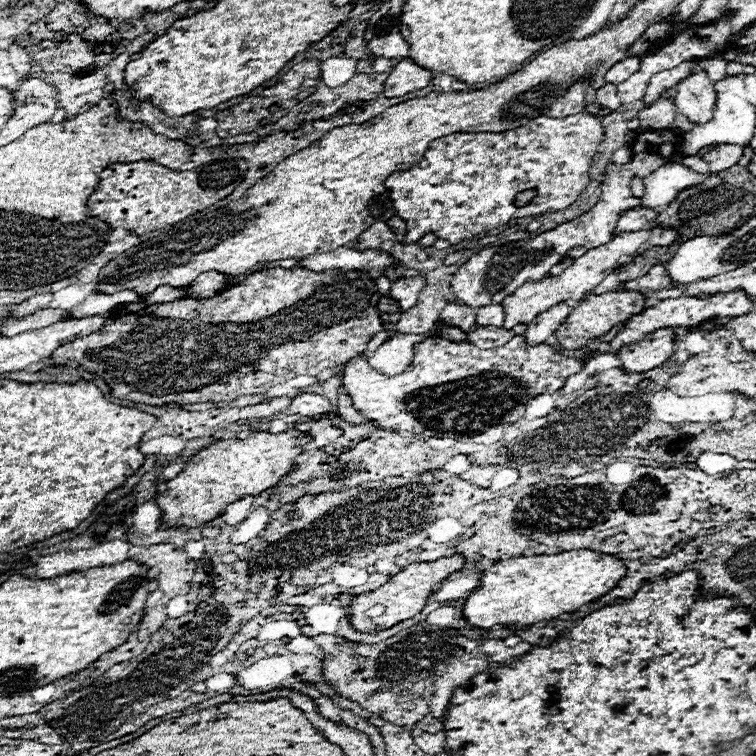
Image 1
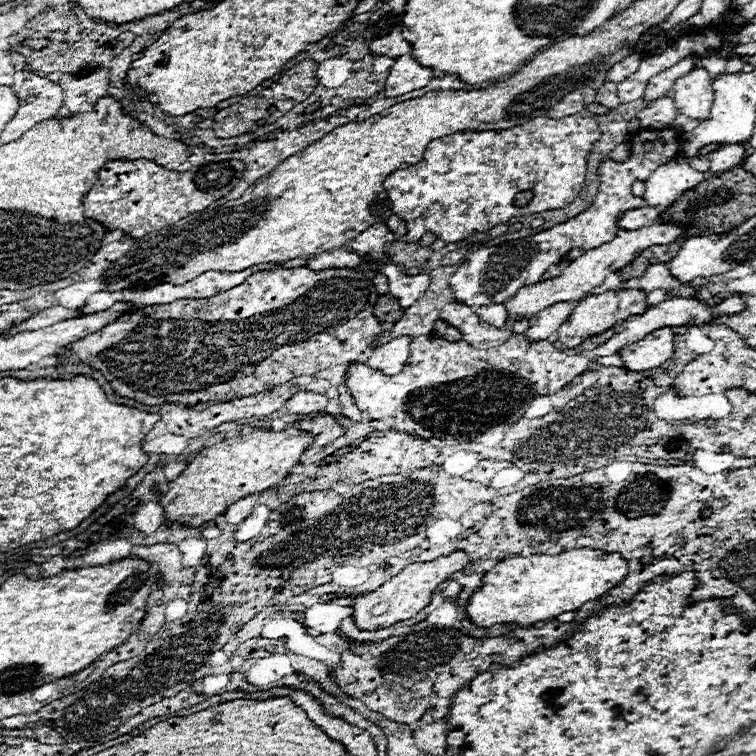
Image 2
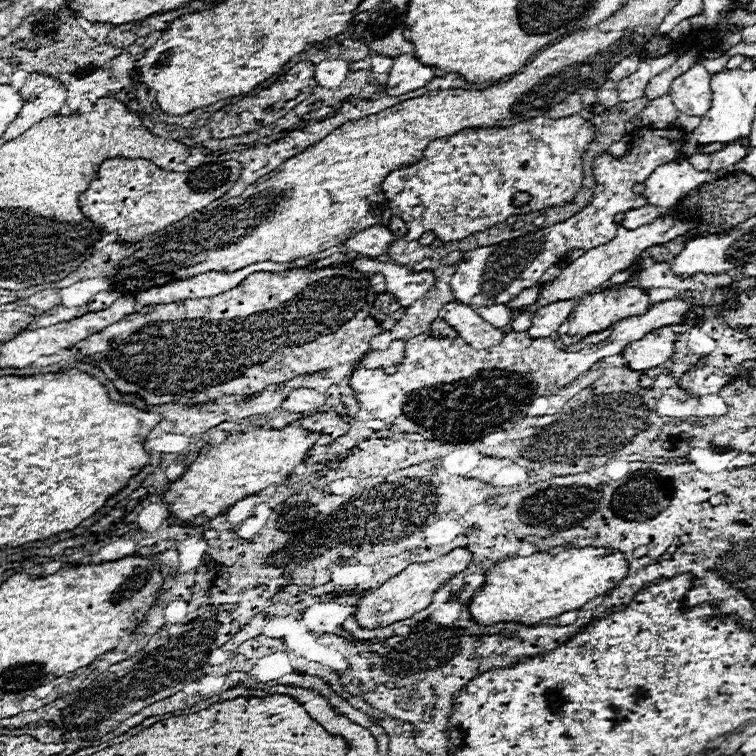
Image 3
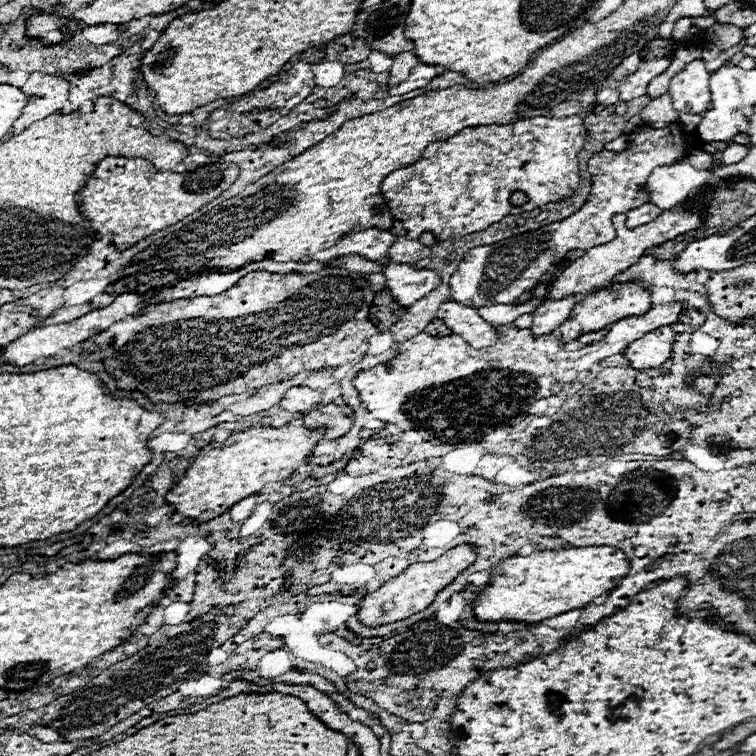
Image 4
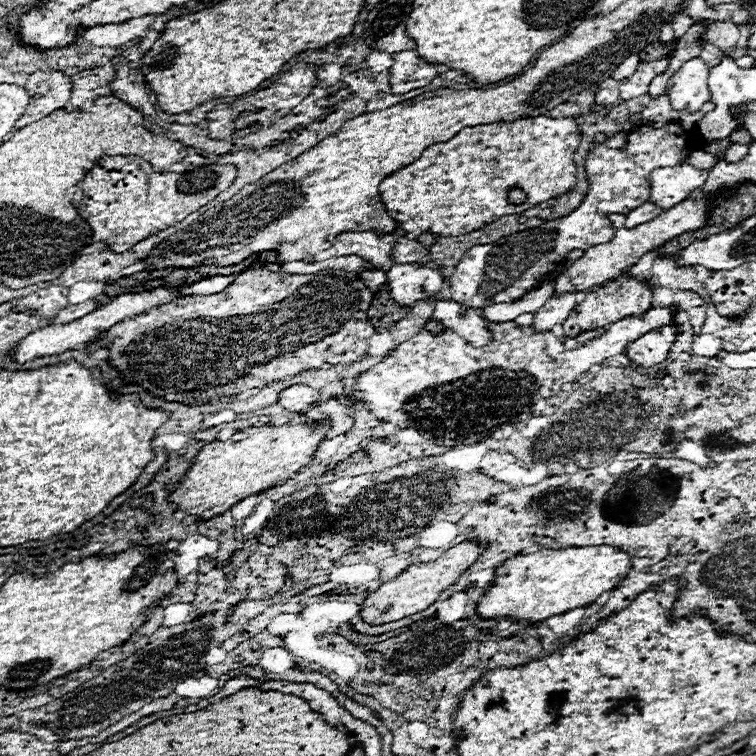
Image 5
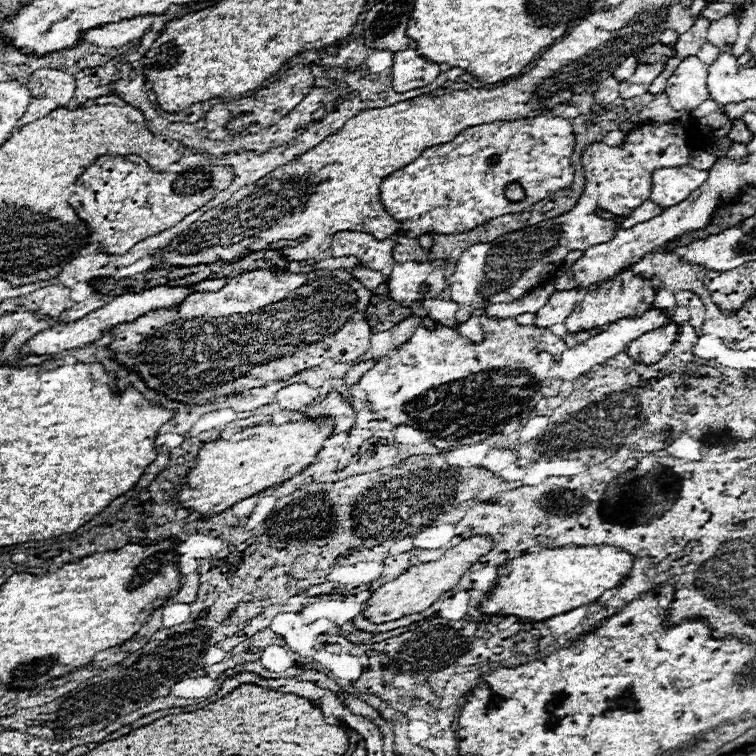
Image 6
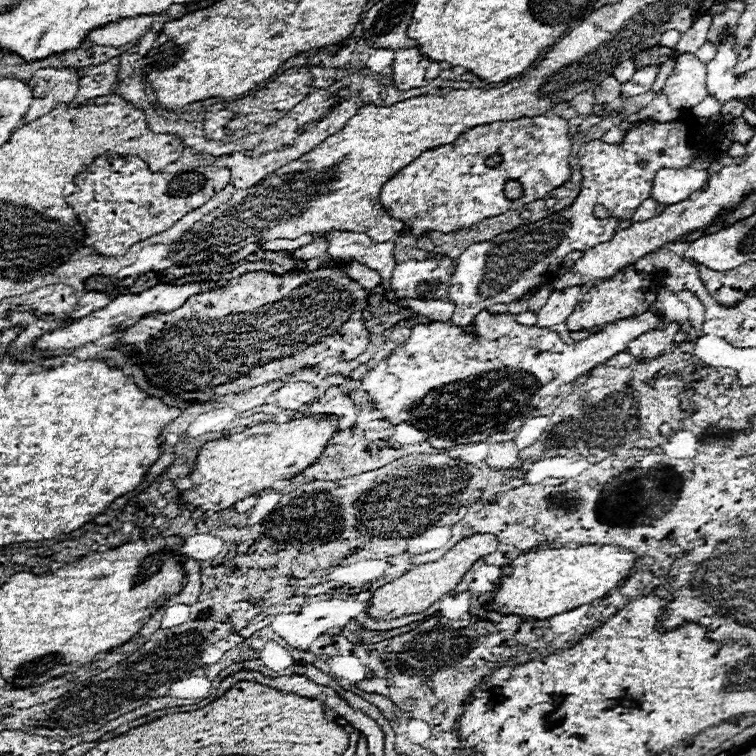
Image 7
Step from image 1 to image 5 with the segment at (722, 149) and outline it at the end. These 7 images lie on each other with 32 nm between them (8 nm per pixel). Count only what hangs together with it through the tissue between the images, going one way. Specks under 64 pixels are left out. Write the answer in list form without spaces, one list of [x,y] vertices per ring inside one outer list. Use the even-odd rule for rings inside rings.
[[[732,143],[726,150],[726,154],[724,154],[724,160],[728,160],[728,162],[736,162],[736,160],[742,160],[746,154],[748,154],[748,146]]]

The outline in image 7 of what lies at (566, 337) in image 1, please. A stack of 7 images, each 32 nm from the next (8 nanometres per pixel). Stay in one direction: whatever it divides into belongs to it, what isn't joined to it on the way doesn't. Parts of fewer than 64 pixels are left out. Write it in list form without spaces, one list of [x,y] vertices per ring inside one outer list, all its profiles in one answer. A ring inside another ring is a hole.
[[[626,266],[622,268],[616,276],[598,282],[596,286],[592,286],[582,302],[574,308],[572,316],[568,316],[566,326],[570,332],[578,332],[578,330],[590,330],[594,326],[602,326],[602,324],[610,324],[622,318],[630,318],[630,316],[640,316],[644,312],[650,310],[650,304],[656,300],[656,292],[654,292],[654,282],[648,276],[640,276],[634,272],[634,266]]]

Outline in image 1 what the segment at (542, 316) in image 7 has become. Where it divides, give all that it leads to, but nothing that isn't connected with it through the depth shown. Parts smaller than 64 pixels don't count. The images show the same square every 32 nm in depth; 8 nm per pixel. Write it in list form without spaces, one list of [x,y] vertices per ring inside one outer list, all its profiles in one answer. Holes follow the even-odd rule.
[[[556,304],[552,308],[548,308],[536,320],[532,320],[532,324],[528,324],[524,338],[528,340],[528,344],[546,342],[558,330],[558,326],[564,324],[564,320],[568,318],[570,312],[572,312],[572,308],[566,304]]]

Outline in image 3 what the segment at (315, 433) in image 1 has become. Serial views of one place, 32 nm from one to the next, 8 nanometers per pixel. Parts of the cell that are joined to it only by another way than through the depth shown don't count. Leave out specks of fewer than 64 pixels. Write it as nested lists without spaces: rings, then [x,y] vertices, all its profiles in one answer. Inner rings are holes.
[[[316,412],[316,414],[310,414],[310,416],[294,422],[294,424],[300,424],[310,432],[320,432],[320,440],[316,440],[316,446],[330,444],[332,440],[344,436],[350,428],[342,420],[342,416],[336,412]]]

